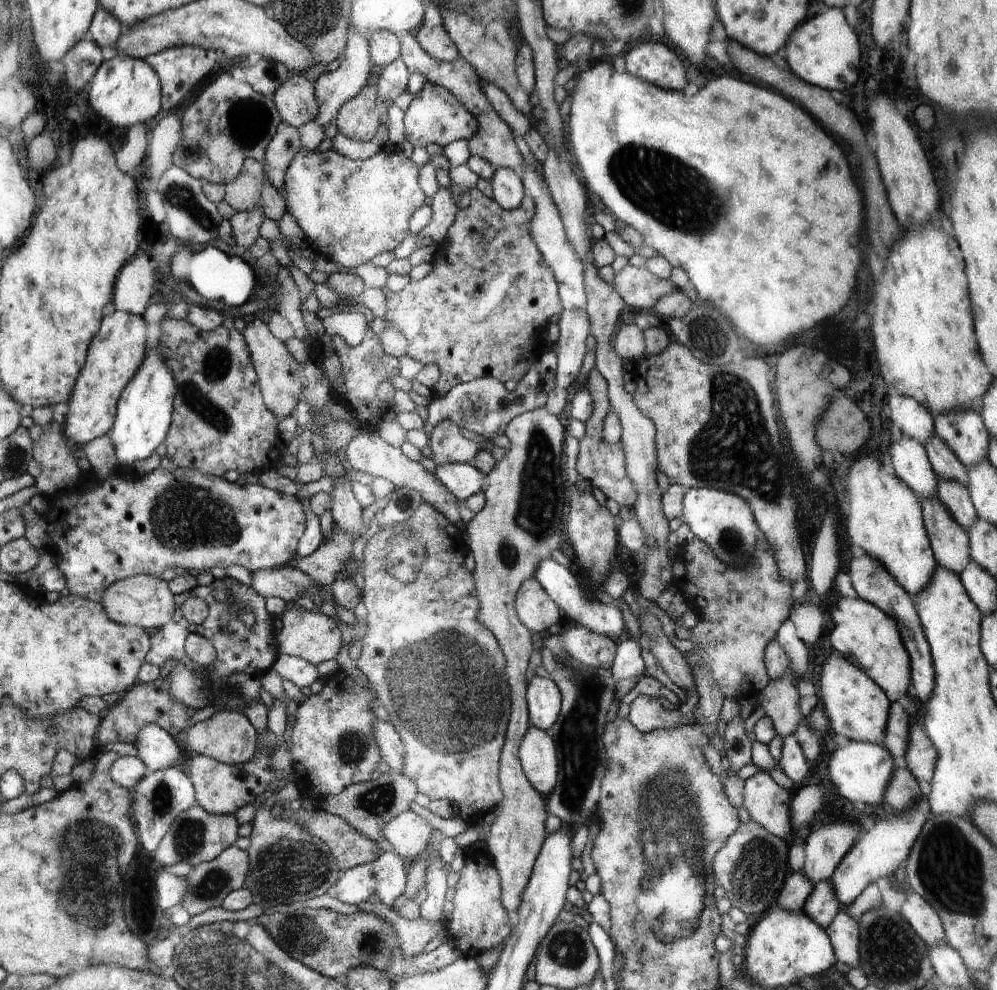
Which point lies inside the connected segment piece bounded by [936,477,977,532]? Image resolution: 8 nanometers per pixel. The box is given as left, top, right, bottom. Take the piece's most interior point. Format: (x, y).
(955, 497)

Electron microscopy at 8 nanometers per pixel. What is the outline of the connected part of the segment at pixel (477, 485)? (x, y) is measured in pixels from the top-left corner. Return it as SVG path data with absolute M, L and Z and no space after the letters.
M470 463L438 465L435 475L460 502L480 492L484 484L484 475Z

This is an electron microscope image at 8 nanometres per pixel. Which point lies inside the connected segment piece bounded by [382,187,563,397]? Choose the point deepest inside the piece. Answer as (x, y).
(482, 310)

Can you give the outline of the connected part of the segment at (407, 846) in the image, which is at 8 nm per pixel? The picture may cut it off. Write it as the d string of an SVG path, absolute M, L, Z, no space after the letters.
M406 811L389 820L382 829L385 839L404 860L414 859L427 848L432 827L420 815Z

